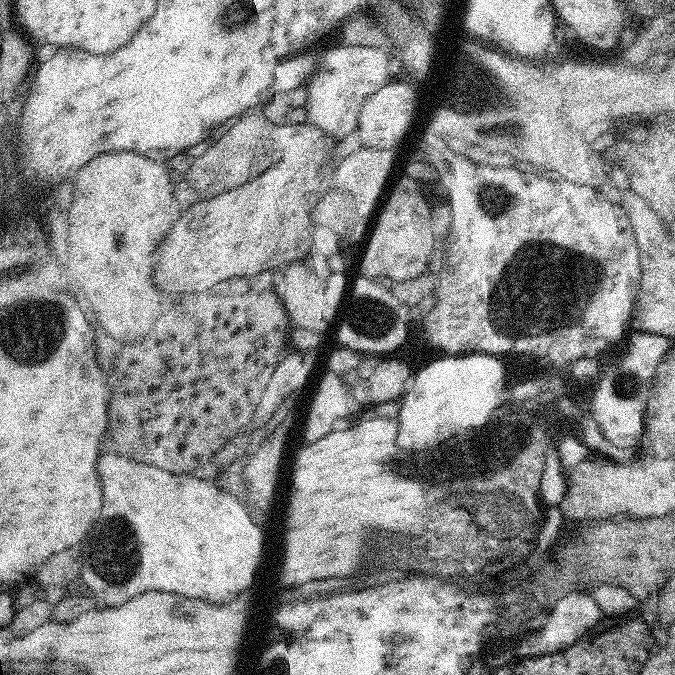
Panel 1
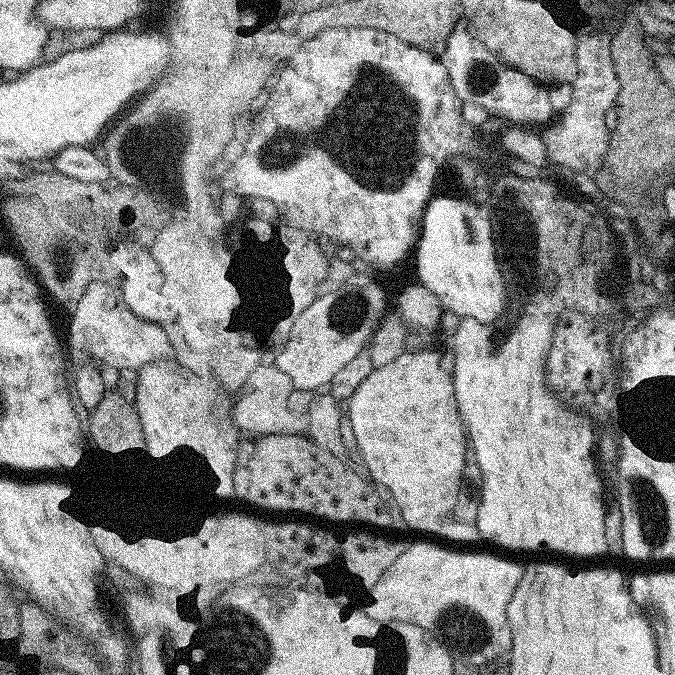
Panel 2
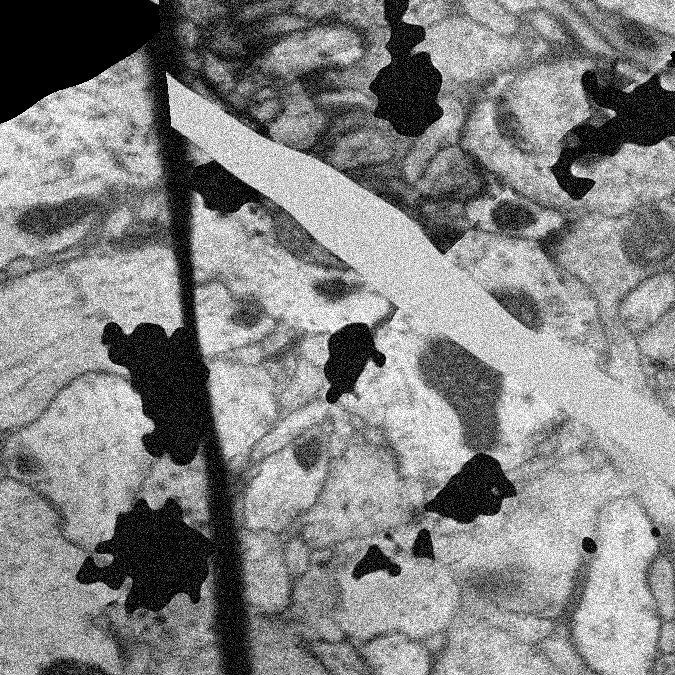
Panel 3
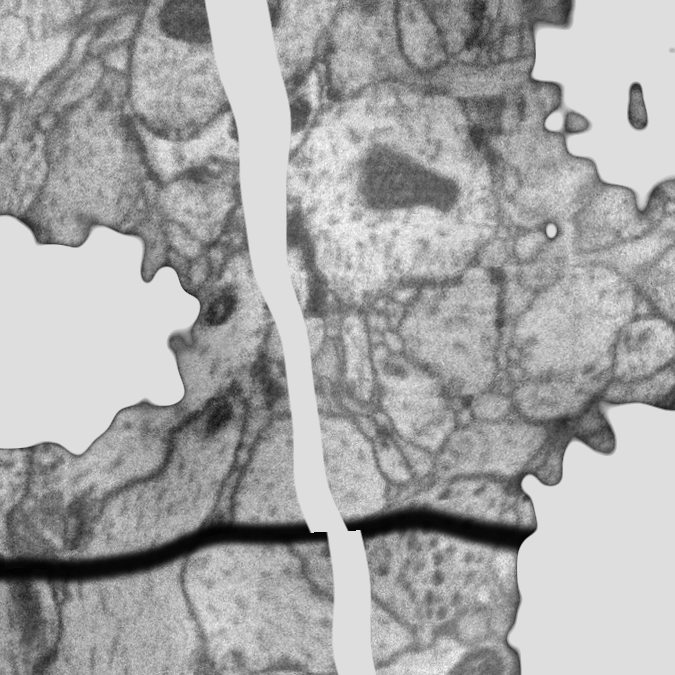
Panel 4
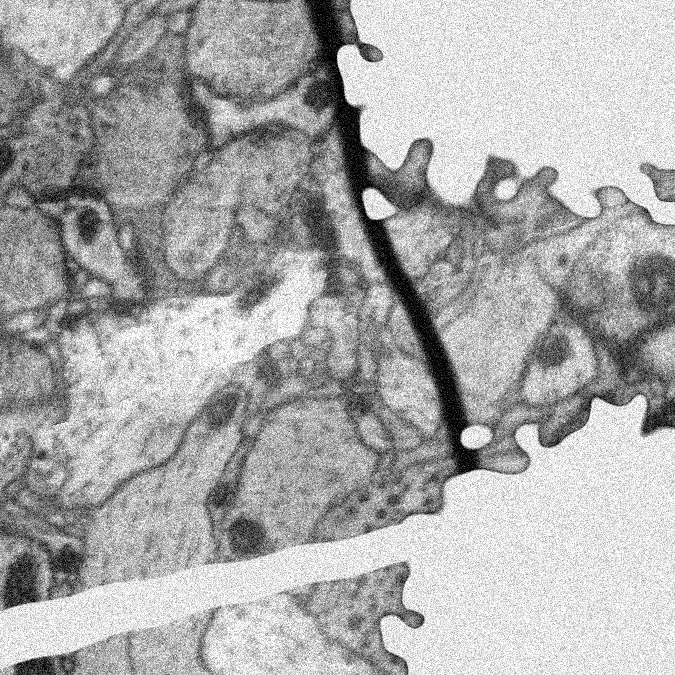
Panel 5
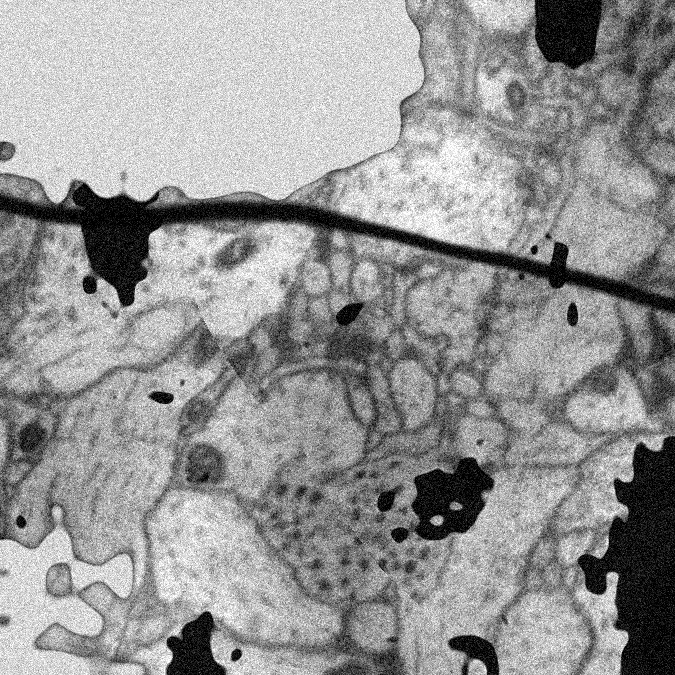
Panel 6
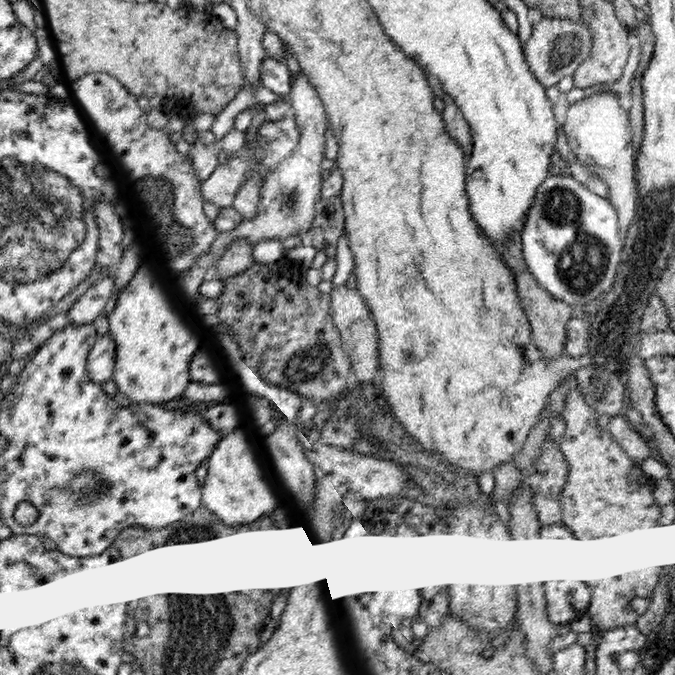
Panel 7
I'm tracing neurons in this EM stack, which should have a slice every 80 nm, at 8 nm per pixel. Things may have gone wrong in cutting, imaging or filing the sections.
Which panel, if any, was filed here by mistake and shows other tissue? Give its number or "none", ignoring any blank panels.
7

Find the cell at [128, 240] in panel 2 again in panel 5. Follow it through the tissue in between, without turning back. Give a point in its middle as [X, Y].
[566, 361]

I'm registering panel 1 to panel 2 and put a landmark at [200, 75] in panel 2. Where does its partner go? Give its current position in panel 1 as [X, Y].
[539, 105]

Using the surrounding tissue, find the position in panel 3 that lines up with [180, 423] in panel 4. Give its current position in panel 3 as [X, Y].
[213, 294]

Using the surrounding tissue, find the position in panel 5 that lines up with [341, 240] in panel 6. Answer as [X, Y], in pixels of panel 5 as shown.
[343, 270]

